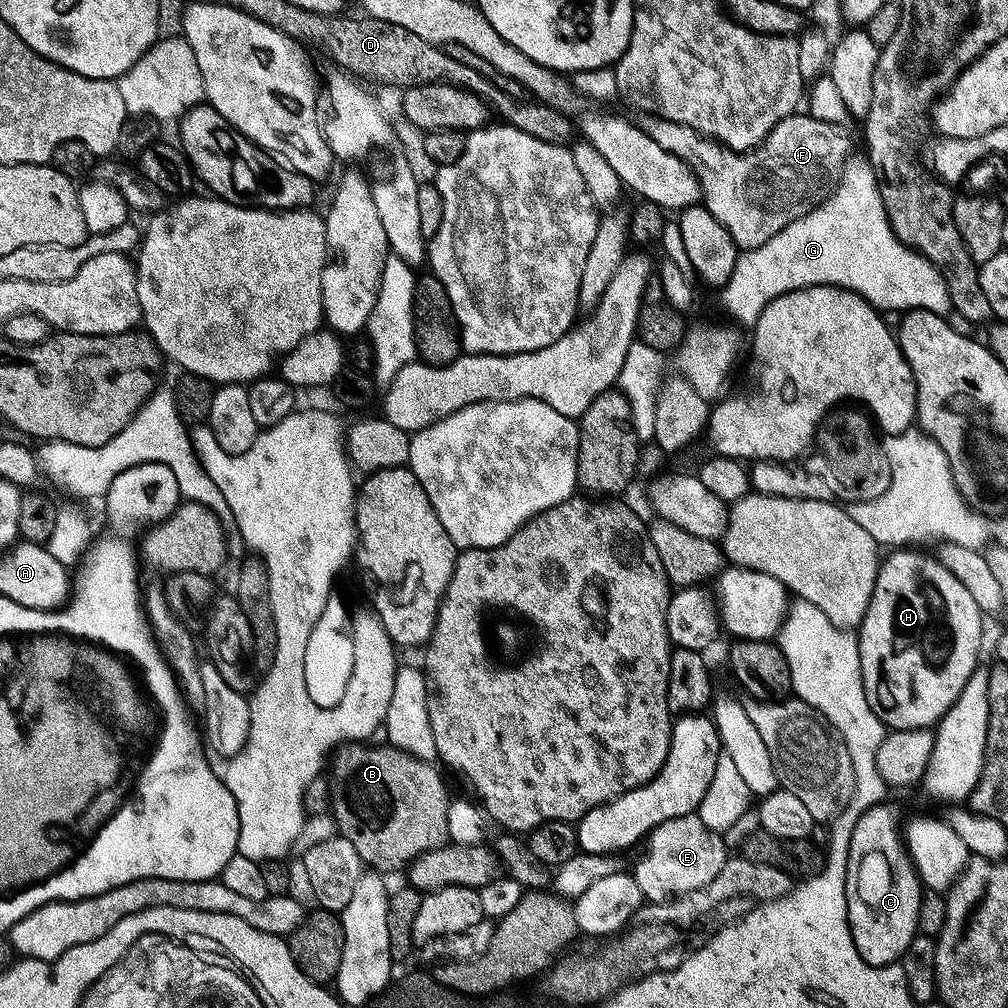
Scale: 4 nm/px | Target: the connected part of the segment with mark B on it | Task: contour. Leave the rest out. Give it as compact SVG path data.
M353 742L335 749L330 768L331 764L330 816L335 820L339 835L347 838L350 846L354 846L354 850L360 855L361 861L367 867L368 864L372 867L369 869L379 870L381 873L392 872L400 867L403 869L422 854L439 848L449 839L447 812L450 795L448 796L447 790L444 789L444 780L440 777L441 769L435 763L420 760L391 746Z

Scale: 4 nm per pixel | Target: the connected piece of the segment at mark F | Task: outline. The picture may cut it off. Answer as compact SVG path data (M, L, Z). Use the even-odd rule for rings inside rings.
M655 114L645 115L642 127L647 136L654 138L654 142L662 146L662 150L674 154L682 162L688 164L692 173L700 179L703 206L708 208L710 214L729 231L738 249L747 250L770 242L770 238L774 238L774 234L790 226L790 222L810 214L819 204L823 204L825 198L840 183L844 164L850 159L853 149L851 150L852 140L848 137L847 127L819 120L811 114L800 115L793 114L782 118L782 122L778 122L770 130L767 138L749 152L733 152L732 149L717 144L715 140L701 136L698 130L690 126L661 120Z

